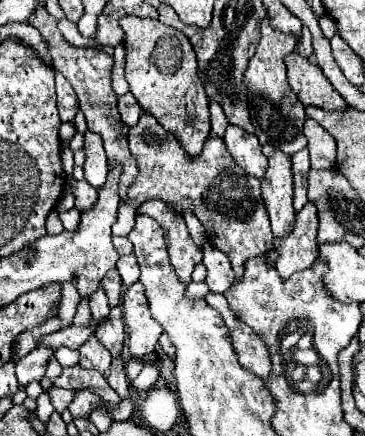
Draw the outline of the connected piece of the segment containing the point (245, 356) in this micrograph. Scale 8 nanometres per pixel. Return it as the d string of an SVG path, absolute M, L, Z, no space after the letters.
M209 292L205 296L205 300L207 300L209 306L215 306L221 312L221 316L223 316L223 320L225 320L229 332L231 332L233 348L235 348L235 352L237 352L239 362L243 364L243 368L255 372L261 378L269 376L271 362L269 362L267 352L263 352L263 344L261 344L263 340L247 324L243 324L241 320L235 318L235 314L231 312L231 308L229 308L229 304L227 304L227 300L225 300L223 294Z

